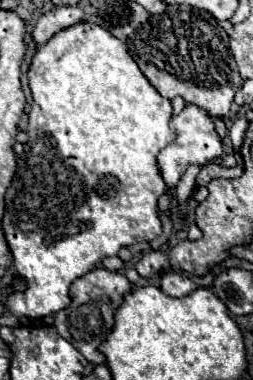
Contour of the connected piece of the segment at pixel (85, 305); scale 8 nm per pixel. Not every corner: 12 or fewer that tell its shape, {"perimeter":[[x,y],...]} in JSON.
{"perimeter":[[94,268],[54,326],[92,364],[132,286]]}

